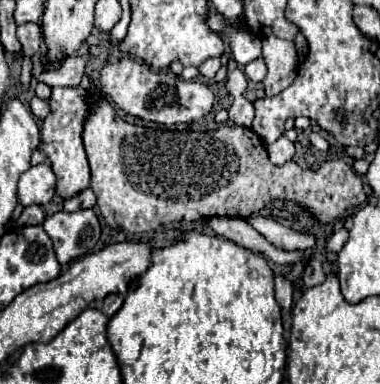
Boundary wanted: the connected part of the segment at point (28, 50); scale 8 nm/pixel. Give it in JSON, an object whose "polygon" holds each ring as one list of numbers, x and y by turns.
{"polygon":[[21,23,21,25,17,27,17,39,19,39,19,43,21,43,21,53,23,53,23,57,37,59,37,57,41,55,43,35,41,35,39,23]]}

